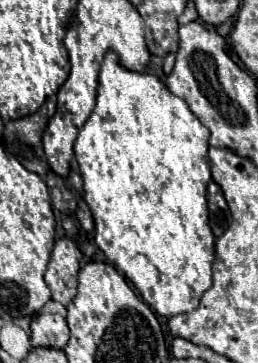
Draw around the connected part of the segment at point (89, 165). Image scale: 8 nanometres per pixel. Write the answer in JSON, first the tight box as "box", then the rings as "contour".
{"box":[74,51,214,317],"contour":[[[108,51],[100,69],[98,77],[98,97],[96,107],[84,127],[78,133],[78,139],[74,143],[74,155],[80,167],[80,175],[84,179],[84,201],[88,203],[92,217],[94,217],[94,242],[102,253],[108,257],[108,261],[116,263],[114,267],[124,273],[124,277],[136,287],[136,291],[142,295],[142,299],[162,317],[174,317],[180,313],[188,313],[198,307],[202,293],[212,285],[212,259],[214,259],[214,235],[208,227],[208,207],[206,207],[206,185],[210,179],[210,159],[208,159],[208,137],[210,131],[196,119],[196,115],[190,111],[186,101],[172,95],[168,87],[150,73],[136,73],[128,71],[120,65],[118,55],[114,51]]]}

